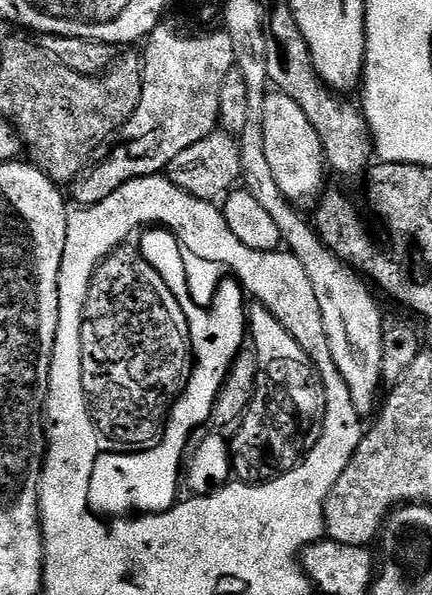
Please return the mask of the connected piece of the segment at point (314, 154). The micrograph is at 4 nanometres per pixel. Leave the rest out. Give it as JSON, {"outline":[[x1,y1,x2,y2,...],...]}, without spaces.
{"outline":[[270,91,264,103,263,131,267,162,271,165,271,174,275,174,275,182,279,182,279,190,290,202,316,201,326,187,327,165,319,134,315,134,315,126,311,126,311,118,307,118,303,106,287,94]]}

